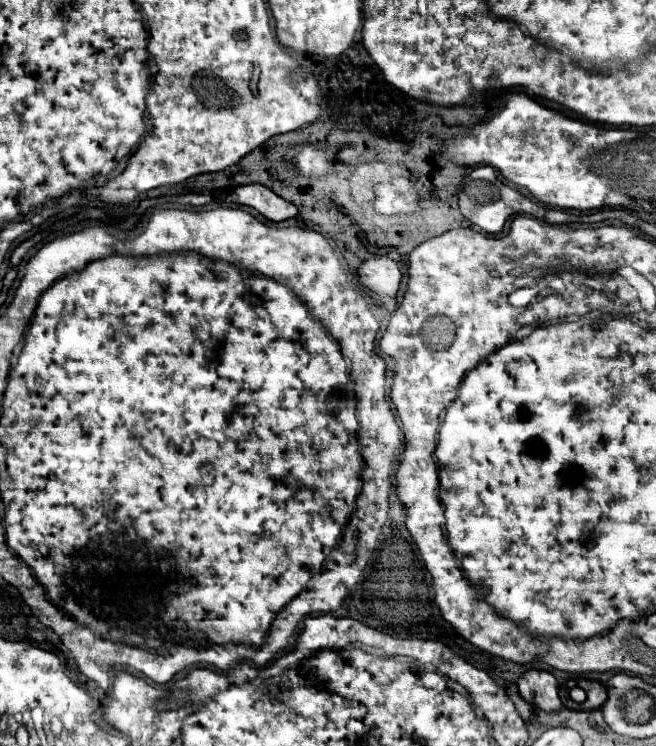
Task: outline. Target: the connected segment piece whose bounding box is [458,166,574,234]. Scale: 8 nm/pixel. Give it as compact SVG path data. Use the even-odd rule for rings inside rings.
M478 166L462 180L460 194L458 194L458 206L460 206L460 212L464 214L464 218L468 218L472 224L476 224L486 234L498 234L504 228L504 220L508 220L514 214L528 214L528 216L546 220L548 224L570 224L570 222L574 222L572 214L568 214L564 210L552 210L552 208L546 208L538 202L532 202L530 198L522 196L516 188L504 184L496 176L496 170L492 166Z

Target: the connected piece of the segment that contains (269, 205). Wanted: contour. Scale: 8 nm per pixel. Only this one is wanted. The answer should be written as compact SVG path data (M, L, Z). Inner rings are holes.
M262 184L236 186L228 192L226 200L234 202L234 204L250 206L272 222L284 222L284 220L298 216L298 208L292 202L286 202L284 198L276 196L272 190L268 190Z

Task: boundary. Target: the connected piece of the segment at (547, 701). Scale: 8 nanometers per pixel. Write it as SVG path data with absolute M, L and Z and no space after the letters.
M528 670L518 680L518 692L528 702L544 712L560 712L562 702L558 696L558 682L550 672Z

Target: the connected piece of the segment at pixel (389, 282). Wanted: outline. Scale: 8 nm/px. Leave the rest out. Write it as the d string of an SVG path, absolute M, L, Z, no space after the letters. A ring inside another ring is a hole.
M374 256L358 268L358 276L364 286L374 290L384 300L388 310L396 306L394 298L398 292L402 272L394 260L390 260L388 256Z

